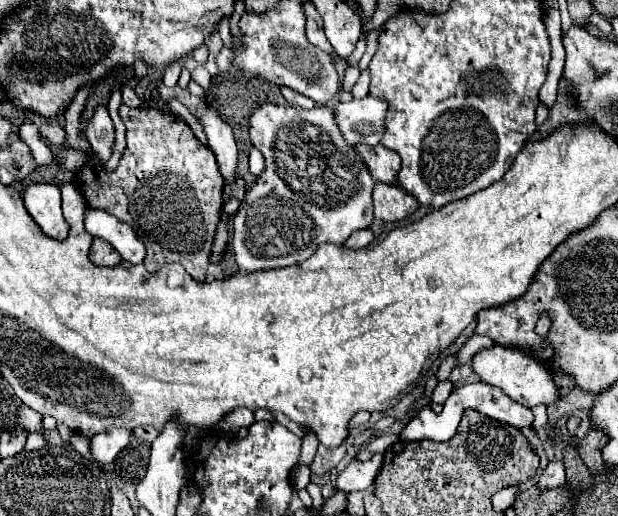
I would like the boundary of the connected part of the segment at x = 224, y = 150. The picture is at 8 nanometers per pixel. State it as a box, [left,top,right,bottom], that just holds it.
[196,108,238,184]

